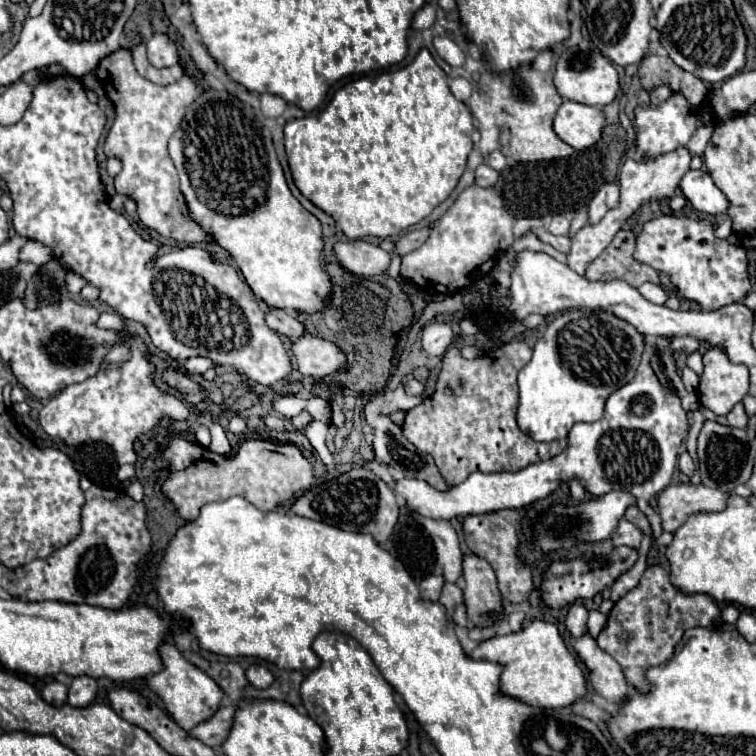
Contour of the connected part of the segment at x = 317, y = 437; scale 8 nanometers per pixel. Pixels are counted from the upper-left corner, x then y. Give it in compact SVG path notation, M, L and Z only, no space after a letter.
M312 421L304 431L310 445L318 451L322 463L326 465L328 473L332 473L334 471L334 459L332 459L332 453L328 451L328 447L326 447L326 433L328 433L328 425L322 423L322 421Z

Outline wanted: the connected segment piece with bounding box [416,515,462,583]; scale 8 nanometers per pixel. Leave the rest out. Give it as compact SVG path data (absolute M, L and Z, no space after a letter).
M420 515L416 519L420 521L422 527L426 527L428 535L434 541L436 559L442 565L444 579L448 583L456 583L462 577L462 551L454 527L448 521L434 521Z

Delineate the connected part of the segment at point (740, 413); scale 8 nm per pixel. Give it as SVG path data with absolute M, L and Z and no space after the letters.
M736 403L734 409L724 415L724 417L716 417L722 425L728 425L728 427L738 427L738 429L744 429L746 423L748 423L748 415L744 411L744 405L742 403Z

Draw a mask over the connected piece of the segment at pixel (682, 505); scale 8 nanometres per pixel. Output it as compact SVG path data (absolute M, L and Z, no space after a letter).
M678 483L668 485L658 495L658 509L662 517L664 531L676 531L690 515L708 513L708 511L724 511L730 493L710 489L704 485Z

